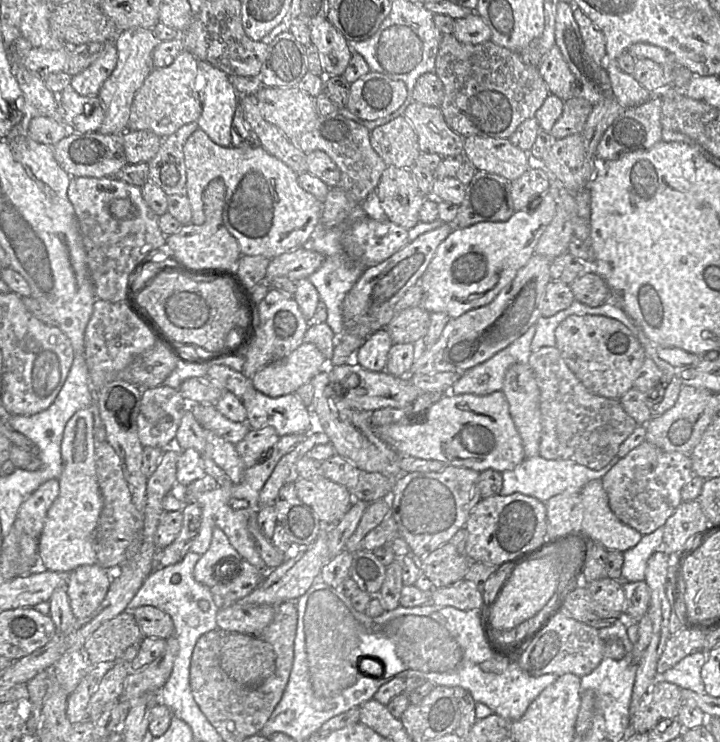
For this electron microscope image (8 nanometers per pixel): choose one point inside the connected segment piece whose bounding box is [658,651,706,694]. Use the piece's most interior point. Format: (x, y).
(686, 674)

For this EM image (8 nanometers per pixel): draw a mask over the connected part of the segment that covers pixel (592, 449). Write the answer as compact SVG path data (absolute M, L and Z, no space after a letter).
M556 346L541 347L532 352L528 365L534 373L540 392L542 431L539 456L547 460L572 460L592 470L604 468L638 426L637 422L624 410L619 399L606 398L590 392L567 366Z

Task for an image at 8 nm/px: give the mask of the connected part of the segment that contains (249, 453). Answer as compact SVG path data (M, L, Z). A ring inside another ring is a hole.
M273 427L250 429L244 439L235 444L235 448L246 468L249 468L265 457L278 440L279 436Z

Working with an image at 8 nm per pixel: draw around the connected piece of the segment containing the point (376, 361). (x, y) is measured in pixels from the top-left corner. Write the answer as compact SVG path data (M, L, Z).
M385 329L378 330L355 351L357 364L368 371L384 371L387 355L392 345L393 342L388 332Z

